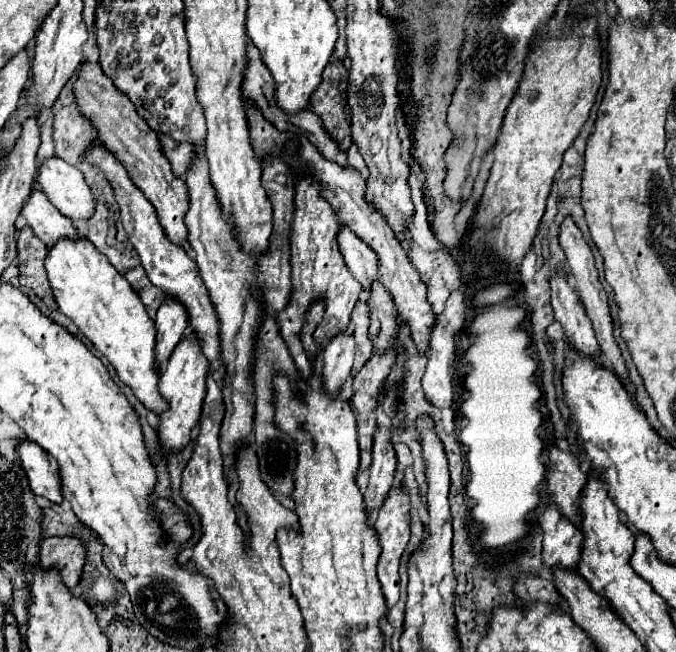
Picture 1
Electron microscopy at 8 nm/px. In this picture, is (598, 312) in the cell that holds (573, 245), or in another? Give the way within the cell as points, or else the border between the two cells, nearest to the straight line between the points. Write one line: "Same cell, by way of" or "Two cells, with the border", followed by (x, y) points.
Same cell, by way of (593, 296)

